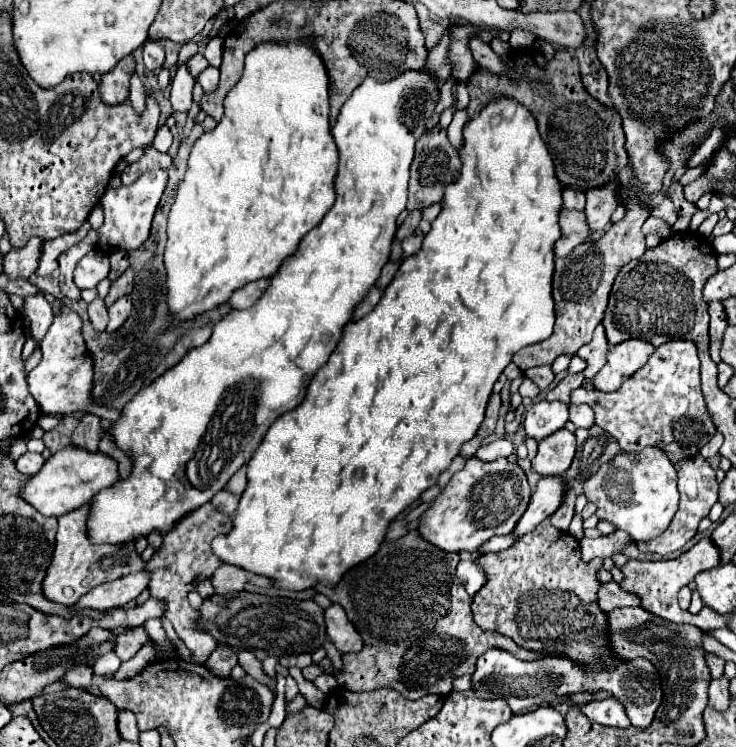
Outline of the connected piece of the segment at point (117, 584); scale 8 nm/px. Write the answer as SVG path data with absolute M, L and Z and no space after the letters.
M148 571L130 573L122 579L116 579L116 581L110 581L106 585L92 589L84 597L80 597L80 601L74 607L78 607L78 609L88 607L88 609L102 609L102 611L110 611L114 607L124 607L126 603L134 601L148 587L148 581L150 581Z

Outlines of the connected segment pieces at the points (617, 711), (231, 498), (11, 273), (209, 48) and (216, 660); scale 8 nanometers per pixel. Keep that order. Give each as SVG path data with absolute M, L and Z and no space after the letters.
M618 699L590 701L590 703L582 705L582 713L600 725L620 727L620 729L630 727L630 719L628 719L622 703L618 703Z
M222 489L222 491L218 491L216 495L214 495L214 499L210 499L210 503L214 505L214 507L218 507L218 511L222 511L224 515L234 515L234 511L236 511L236 507L238 507L238 497L236 495L232 495L230 491L226 491L226 489Z
M38 237L30 239L26 243L26 247L22 247L22 249L12 247L10 253L3 258L3 273L8 275L10 281L28 279L38 267L40 251L42 251L42 239L38 239Z
M212 37L204 49L204 57L208 59L210 65L218 67L222 61L222 39L220 37Z
M218 645L216 651L210 655L208 659L208 667L214 671L214 675L220 675L220 677L228 677L232 667L238 663L238 651L234 651L232 647L228 645Z

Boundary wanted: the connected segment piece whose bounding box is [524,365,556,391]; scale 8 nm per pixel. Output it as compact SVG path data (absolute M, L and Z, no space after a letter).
M544 365L544 367L532 367L524 373L526 377L530 377L542 391L548 389L552 383L554 383L554 373L552 373L552 367L550 365Z

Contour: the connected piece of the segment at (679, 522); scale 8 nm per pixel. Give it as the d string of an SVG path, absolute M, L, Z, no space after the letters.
M692 457L688 461L678 461L676 465L676 471L678 471L678 489L680 489L680 509L678 513L674 515L670 527L658 537L658 539L652 539L652 541L642 541L642 543L636 543L640 551L648 553L658 553L658 555L668 555L672 551L678 551L682 549L698 531L698 523L702 521L702 517L706 517L712 509L712 505L718 501L718 483L716 483L716 475L714 475L714 469L708 465L708 461L704 457Z

